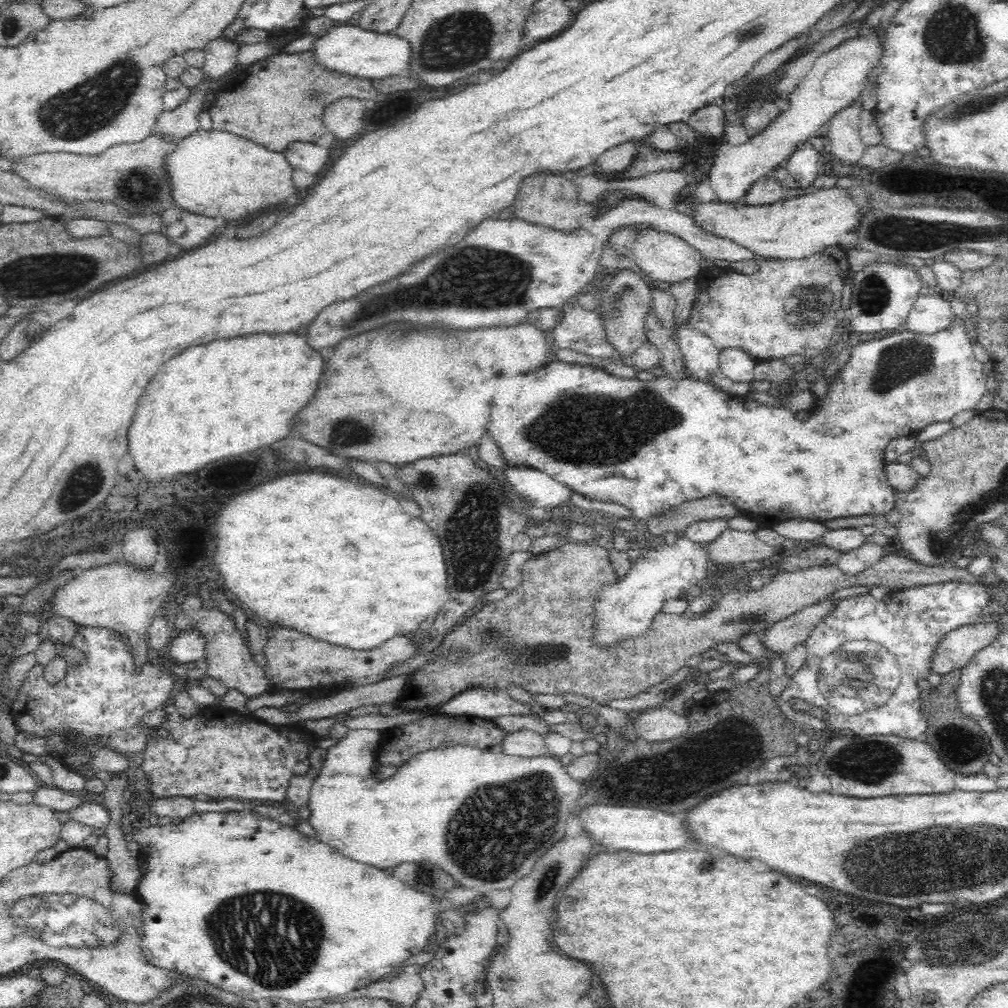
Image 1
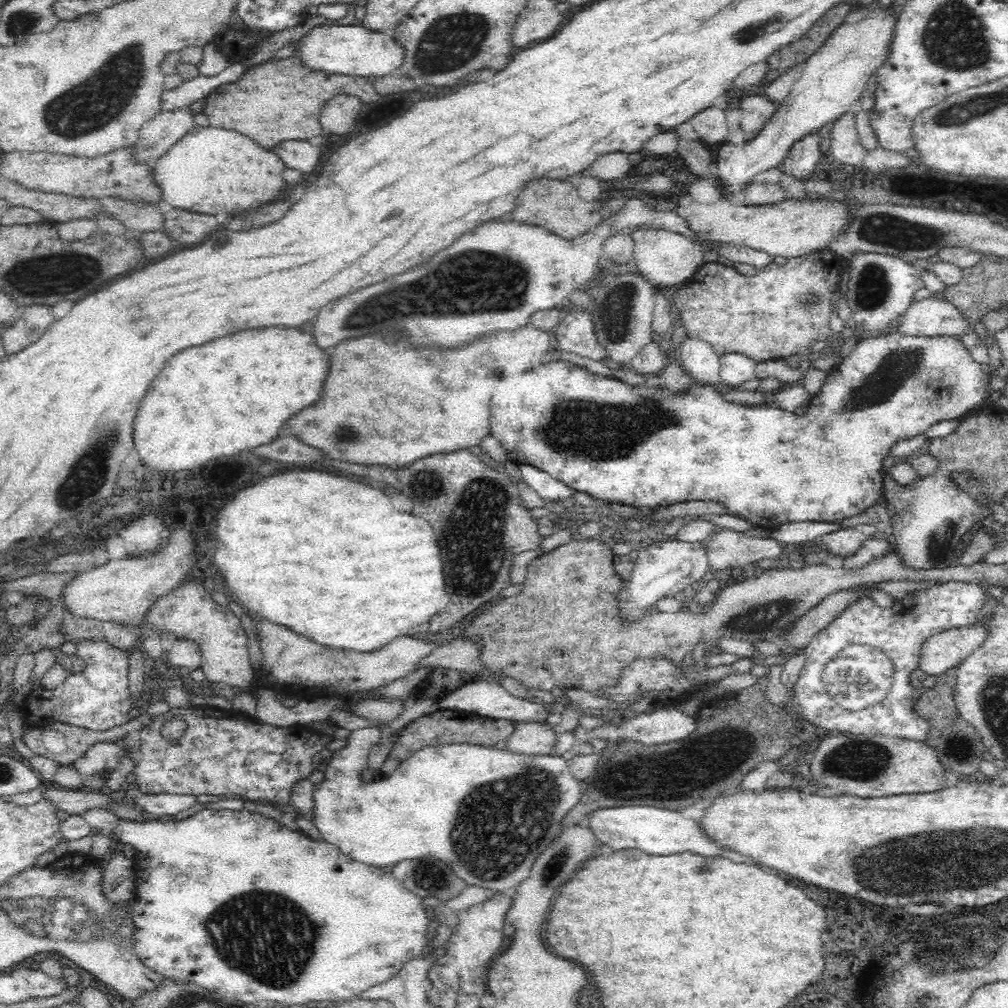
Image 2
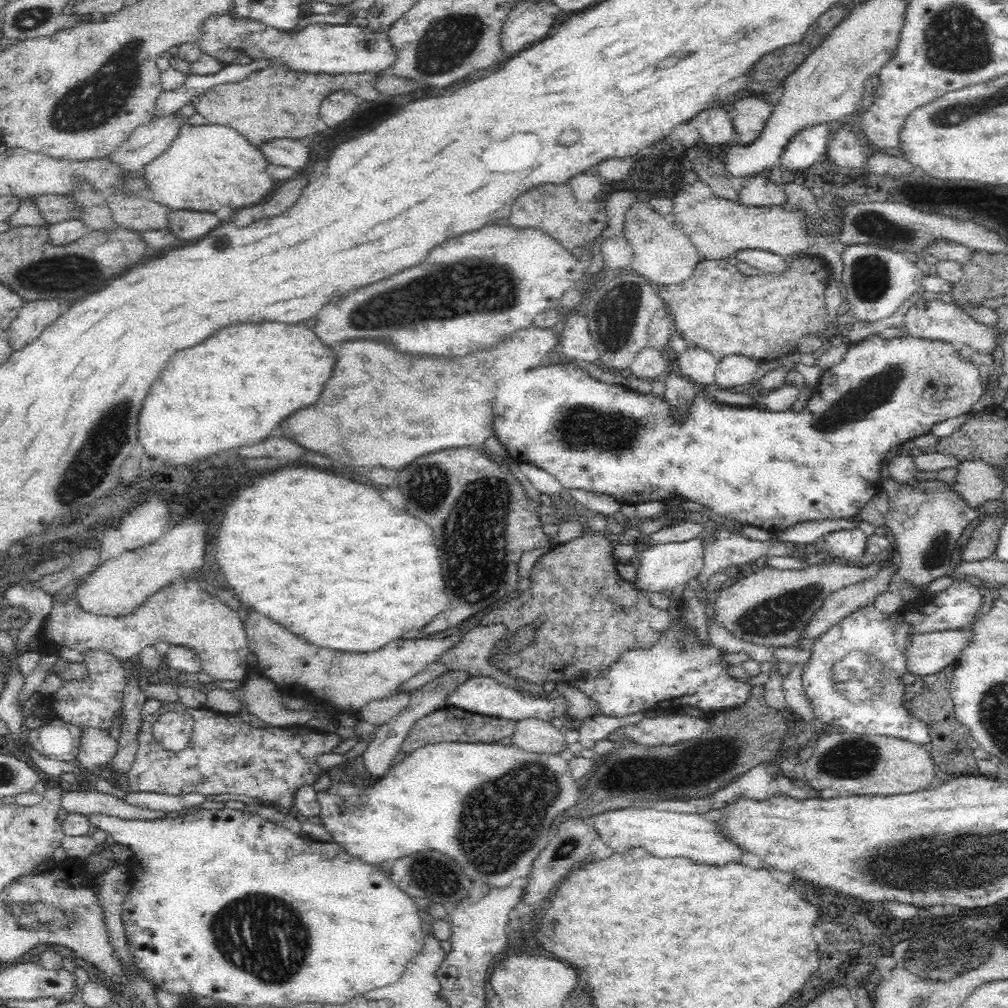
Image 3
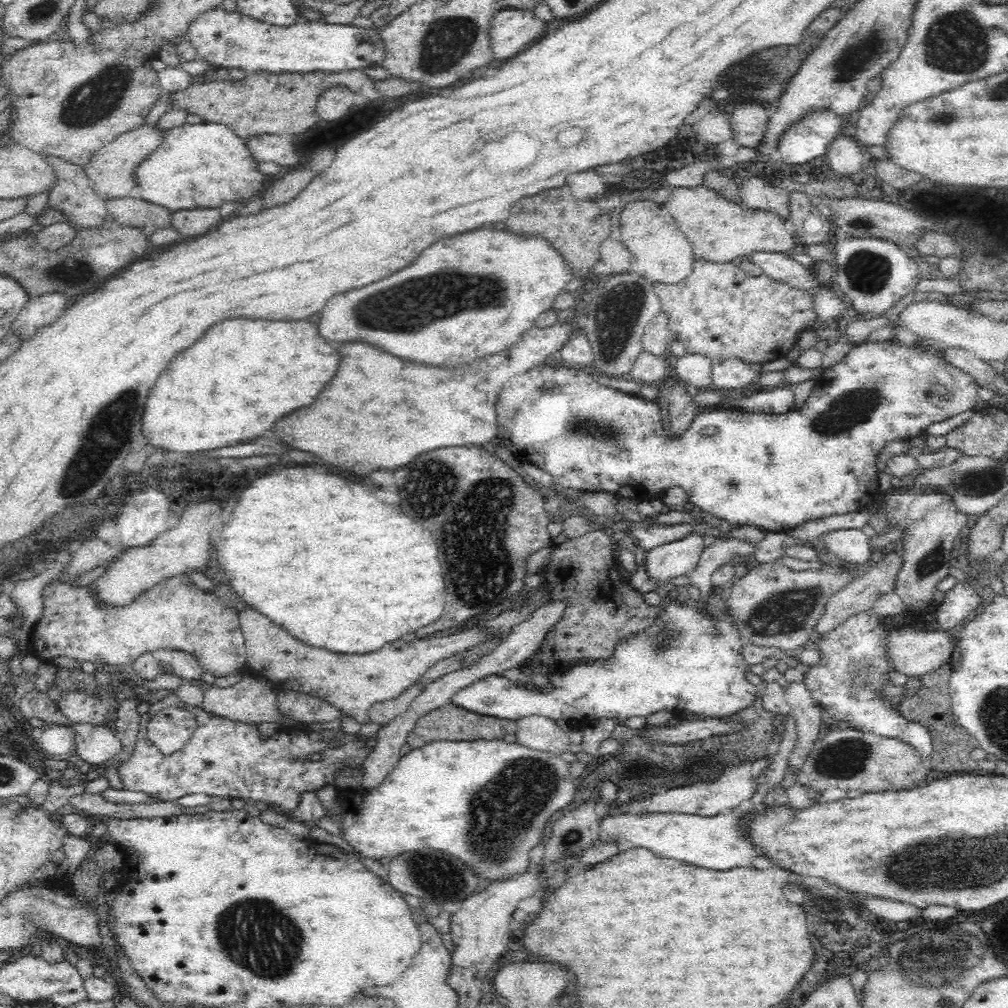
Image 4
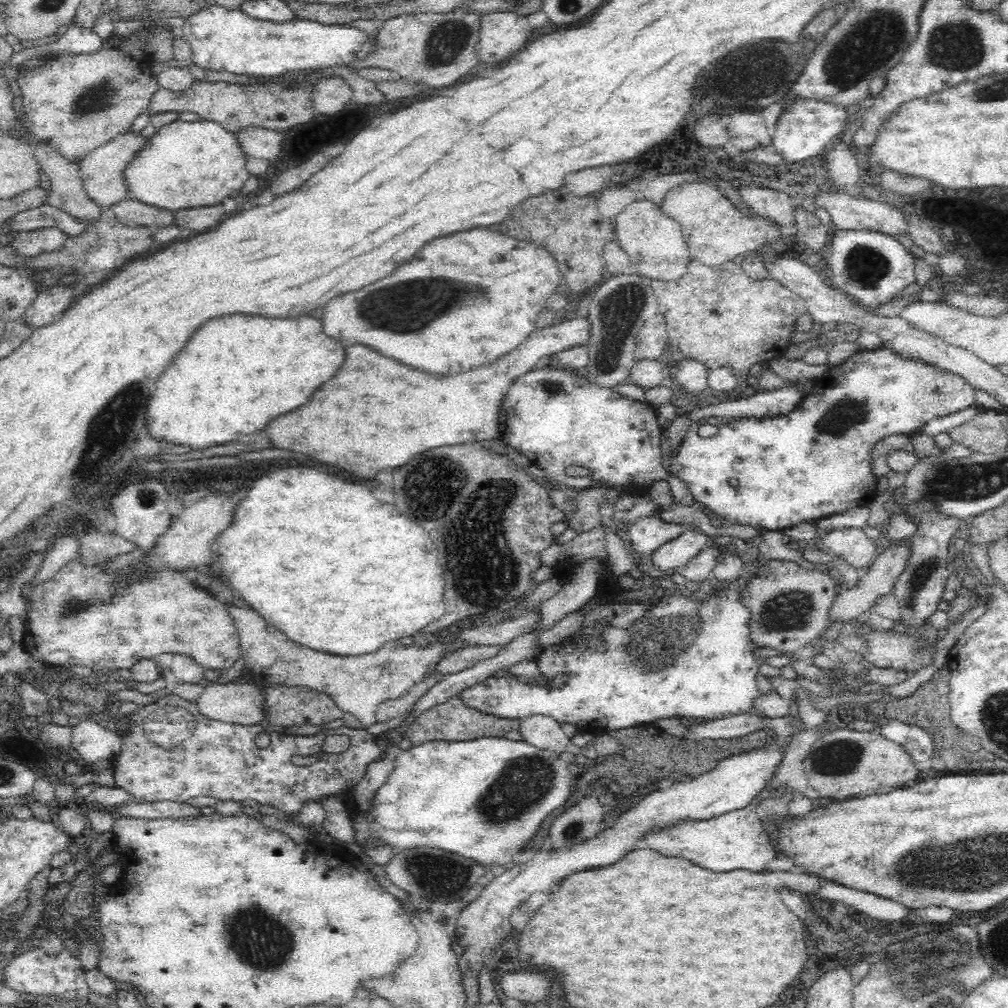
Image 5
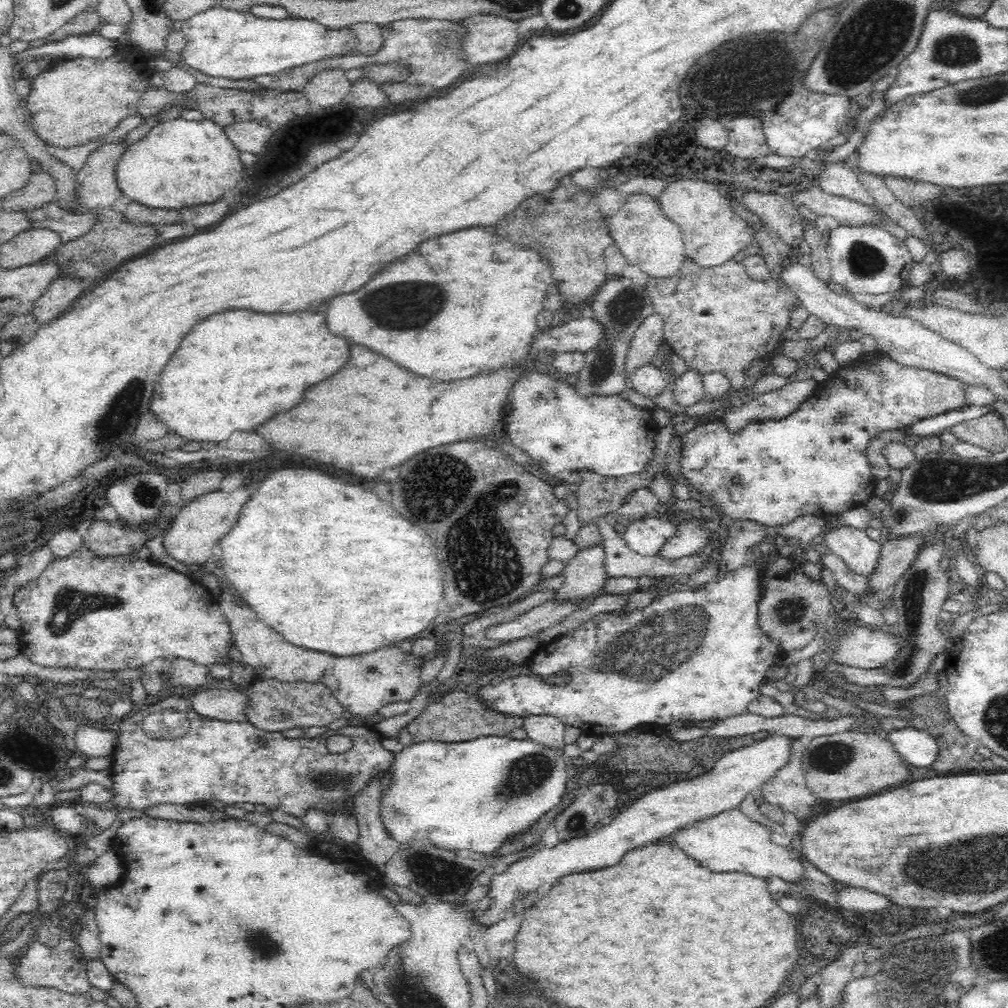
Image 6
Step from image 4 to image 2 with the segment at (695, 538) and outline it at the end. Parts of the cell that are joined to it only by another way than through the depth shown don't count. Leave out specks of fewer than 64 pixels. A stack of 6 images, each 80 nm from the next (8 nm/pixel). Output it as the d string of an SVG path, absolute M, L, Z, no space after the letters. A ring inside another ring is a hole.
M660 541L646 543L638 547L638 557L634 564L632 578L626 581L626 588L618 594L622 617L628 624L643 614L643 610L656 604L660 598L677 596L690 584L704 577L708 568L705 543L700 541Z

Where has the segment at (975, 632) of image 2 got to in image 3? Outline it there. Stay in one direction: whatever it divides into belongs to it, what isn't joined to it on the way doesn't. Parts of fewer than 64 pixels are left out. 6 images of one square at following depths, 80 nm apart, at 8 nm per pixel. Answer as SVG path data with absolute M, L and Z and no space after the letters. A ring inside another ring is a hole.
M946 630L918 633L906 637L902 648L908 674L925 677L957 661L957 654L970 640L969 631Z

